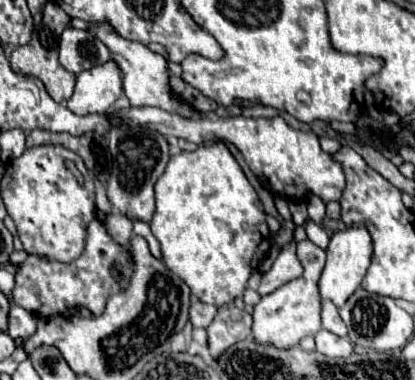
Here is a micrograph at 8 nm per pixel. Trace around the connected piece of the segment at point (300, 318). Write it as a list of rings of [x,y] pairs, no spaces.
[[[309,239],[297,243],[297,257],[301,259],[305,273],[279,287],[277,291],[261,297],[253,311],[253,337],[259,345],[273,345],[275,349],[293,349],[307,335],[315,335],[321,329],[321,299],[317,293],[317,281],[325,265],[325,251],[313,245]]]

